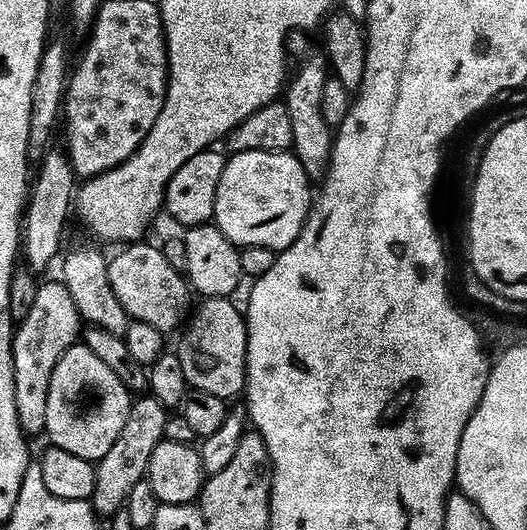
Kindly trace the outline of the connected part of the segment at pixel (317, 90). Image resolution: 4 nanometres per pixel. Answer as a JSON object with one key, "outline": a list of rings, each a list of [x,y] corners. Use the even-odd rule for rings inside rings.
{"outline":[[[291,34],[286,38],[286,51],[302,65],[289,73],[284,85],[284,103],[288,110],[288,119],[292,125],[292,142],[290,148],[295,158],[304,166],[311,181],[321,181],[330,165],[330,151],[334,145],[332,125],[324,114],[324,90],[328,79],[328,65],[325,51],[317,43],[305,40],[305,35]],[[286,96],[286,97],[285,97]]]}

